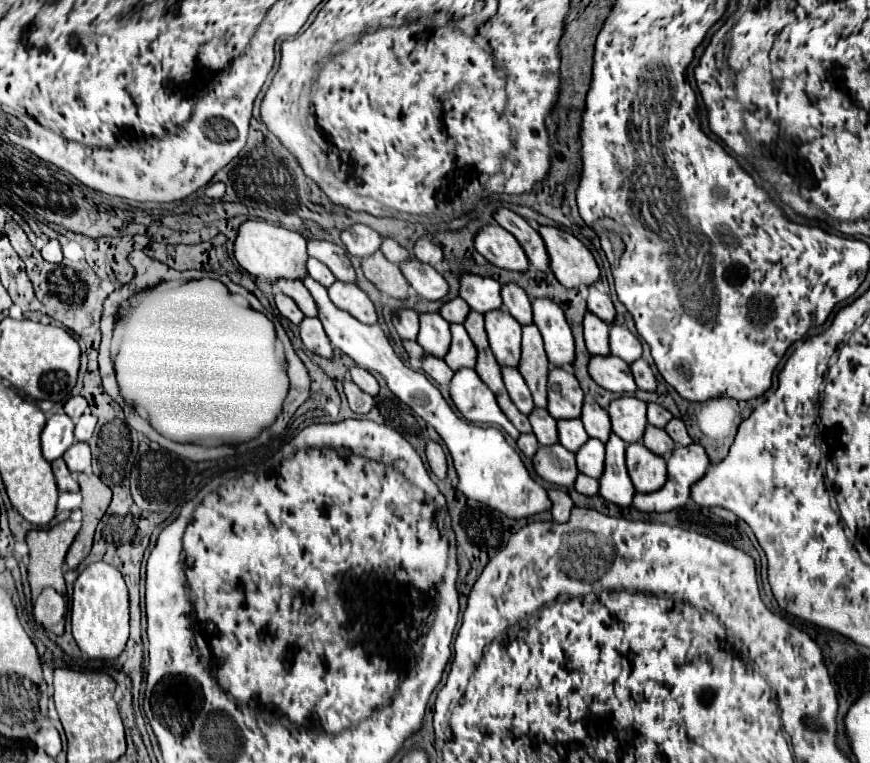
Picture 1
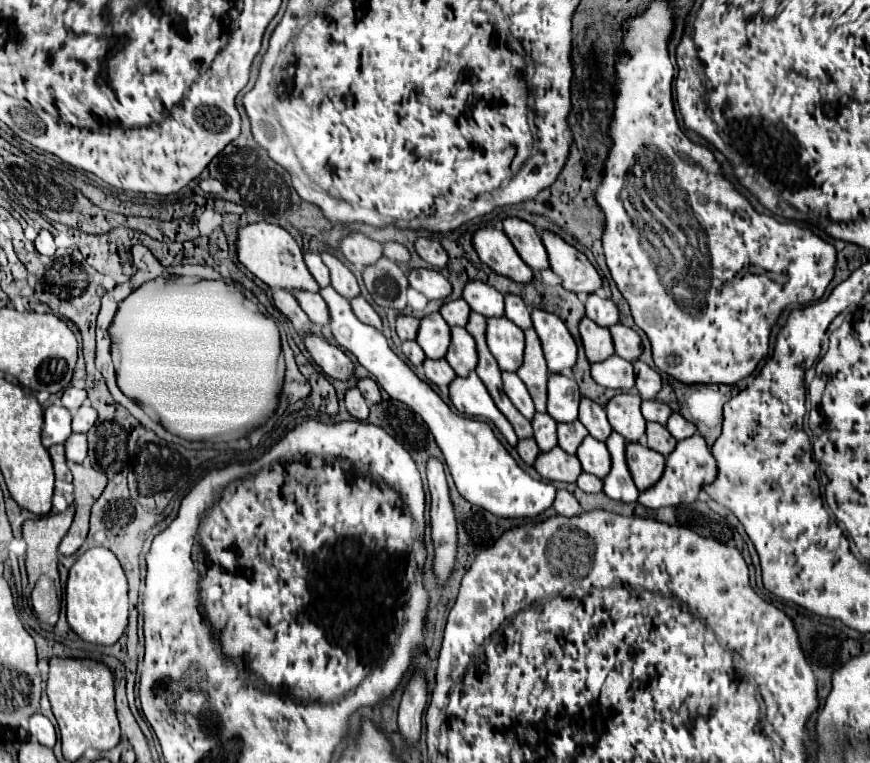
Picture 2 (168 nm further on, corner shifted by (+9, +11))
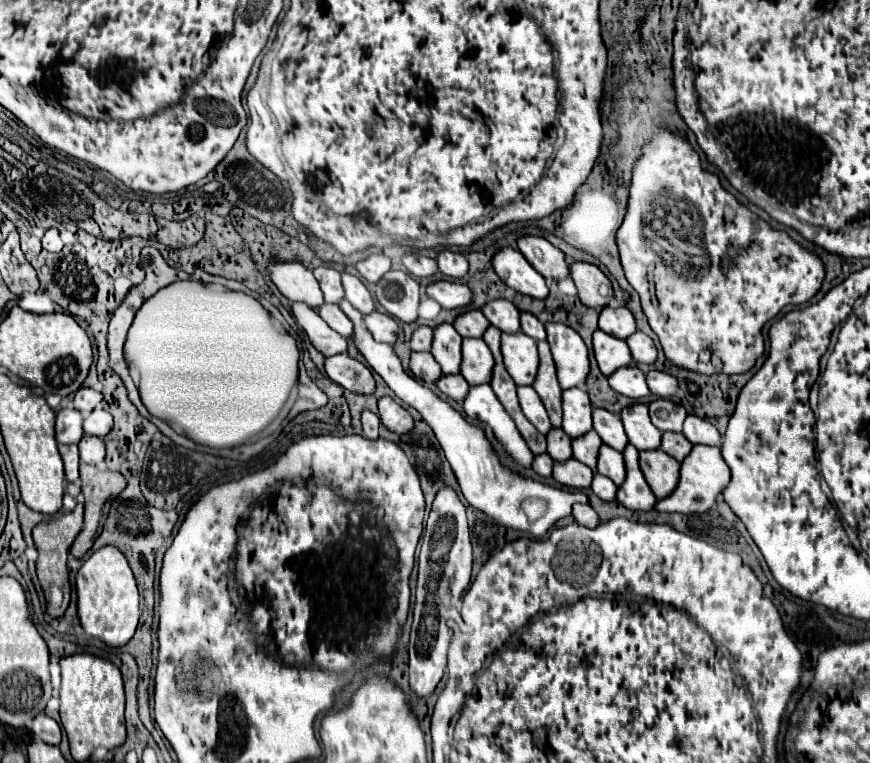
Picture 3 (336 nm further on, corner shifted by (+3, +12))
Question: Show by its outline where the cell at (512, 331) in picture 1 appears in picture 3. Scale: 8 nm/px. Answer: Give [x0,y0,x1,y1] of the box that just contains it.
[502,334,538,386]

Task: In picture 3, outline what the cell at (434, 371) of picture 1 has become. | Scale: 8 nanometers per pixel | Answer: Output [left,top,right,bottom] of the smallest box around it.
[436,374,470,402]

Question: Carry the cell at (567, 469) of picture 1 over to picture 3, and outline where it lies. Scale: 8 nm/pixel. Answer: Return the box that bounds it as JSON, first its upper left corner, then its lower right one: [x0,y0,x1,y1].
[554,458,594,490]

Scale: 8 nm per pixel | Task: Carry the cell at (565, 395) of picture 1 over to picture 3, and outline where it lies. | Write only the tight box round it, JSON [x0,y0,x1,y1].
[562,388,592,438]

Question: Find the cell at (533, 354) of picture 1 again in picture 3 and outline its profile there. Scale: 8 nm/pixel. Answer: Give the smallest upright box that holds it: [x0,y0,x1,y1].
[534,340,562,428]

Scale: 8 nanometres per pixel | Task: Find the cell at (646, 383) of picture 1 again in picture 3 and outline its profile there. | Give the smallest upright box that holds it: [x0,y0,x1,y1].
[646,370,678,398]

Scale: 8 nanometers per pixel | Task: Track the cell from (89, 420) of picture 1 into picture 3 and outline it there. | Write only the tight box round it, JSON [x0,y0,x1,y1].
[84,408,112,436]

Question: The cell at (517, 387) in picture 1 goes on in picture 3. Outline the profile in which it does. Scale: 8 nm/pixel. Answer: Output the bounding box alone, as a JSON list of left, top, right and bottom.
[518,386,552,436]

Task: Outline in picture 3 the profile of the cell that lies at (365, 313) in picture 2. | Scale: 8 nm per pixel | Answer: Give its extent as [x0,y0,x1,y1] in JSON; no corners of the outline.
[364,312,398,346]

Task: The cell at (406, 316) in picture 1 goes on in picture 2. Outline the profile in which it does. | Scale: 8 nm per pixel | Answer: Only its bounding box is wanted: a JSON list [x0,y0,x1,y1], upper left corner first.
[396,315,418,341]

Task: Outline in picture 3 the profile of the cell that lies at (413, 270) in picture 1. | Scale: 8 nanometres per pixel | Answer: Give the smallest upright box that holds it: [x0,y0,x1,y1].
[426,282,472,310]

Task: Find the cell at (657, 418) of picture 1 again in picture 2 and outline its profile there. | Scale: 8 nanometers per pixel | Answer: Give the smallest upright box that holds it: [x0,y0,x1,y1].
[642,399,672,425]

